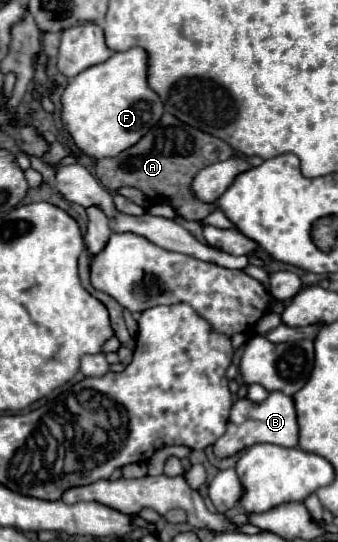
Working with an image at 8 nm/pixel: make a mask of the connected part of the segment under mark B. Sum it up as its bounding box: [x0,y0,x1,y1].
[214,391,298,457]

